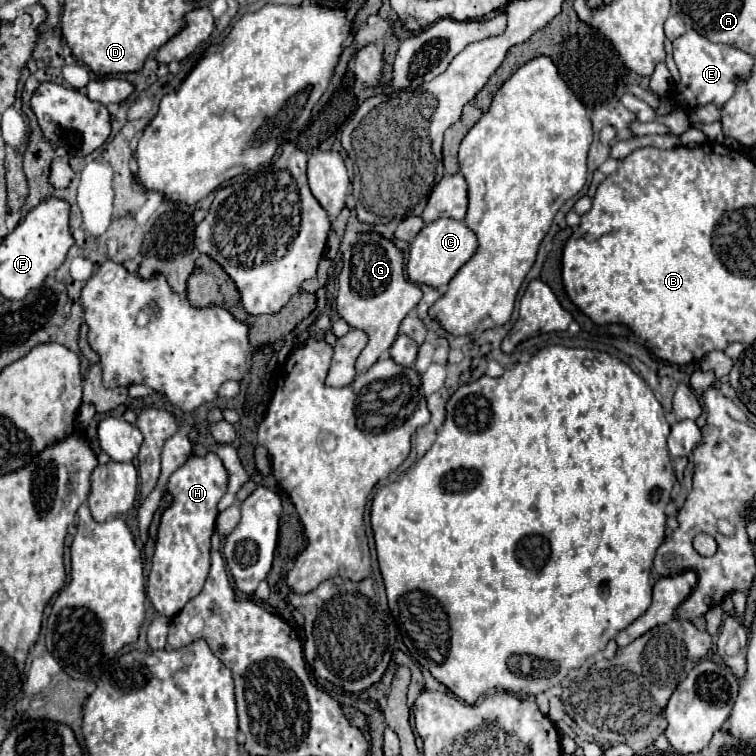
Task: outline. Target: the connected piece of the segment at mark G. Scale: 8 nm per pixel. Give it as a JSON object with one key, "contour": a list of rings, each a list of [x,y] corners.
{"contour":[[[378,233],[358,235],[356,243],[344,251],[342,261],[344,267],[338,275],[340,287],[336,297],[336,311],[352,329],[360,329],[368,335],[368,345],[356,359],[356,371],[362,373],[390,349],[392,341],[398,337],[400,321],[418,305],[422,291],[416,283],[410,283],[404,277],[402,253],[394,247],[392,241]]]}

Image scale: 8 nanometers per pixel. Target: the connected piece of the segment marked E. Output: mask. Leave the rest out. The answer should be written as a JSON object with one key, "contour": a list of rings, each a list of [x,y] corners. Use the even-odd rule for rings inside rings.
{"contour":[[[694,29],[674,39],[672,45],[674,45],[674,61],[680,71],[680,81],[674,87],[674,97],[686,109],[696,109],[708,103],[714,103],[720,109],[736,93],[736,79],[744,79],[752,73],[754,65],[752,55],[732,45],[712,43],[706,37],[700,37]]]}

